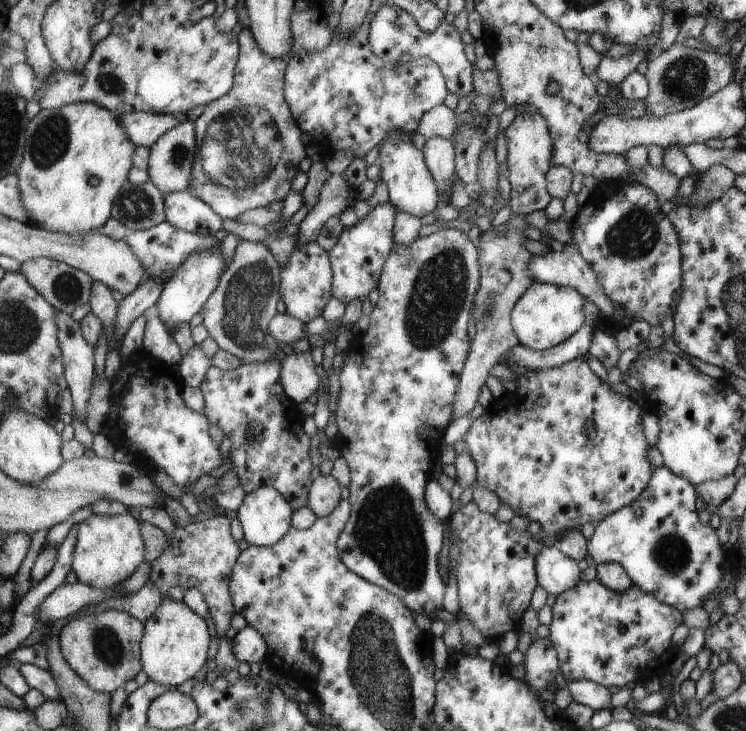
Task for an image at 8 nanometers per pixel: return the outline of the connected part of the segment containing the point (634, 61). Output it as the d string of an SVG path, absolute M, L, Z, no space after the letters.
M635 47L631 52L617 58L615 60L602 58L598 67L594 70L593 79L595 81L602 80L608 85L618 85L627 74L635 71L635 67L641 60L645 60L646 55L650 54L647 47Z

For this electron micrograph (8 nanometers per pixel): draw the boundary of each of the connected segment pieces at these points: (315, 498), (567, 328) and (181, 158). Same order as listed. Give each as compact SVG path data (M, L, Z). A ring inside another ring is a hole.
M318 475L309 486L308 504L316 517L322 517L335 509L340 501L340 484L329 475Z
M533 282L516 302L511 323L519 344L534 351L551 348L567 340L583 324L583 298L566 286Z
M185 120L166 130L149 147L148 180L159 192L187 190L191 178L191 154L195 152L193 121Z

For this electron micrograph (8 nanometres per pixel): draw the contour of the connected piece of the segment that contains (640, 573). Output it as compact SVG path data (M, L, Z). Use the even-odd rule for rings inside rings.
M665 465L652 468L652 478L640 496L608 514L594 526L591 537L586 540L587 554L595 565L609 562L620 564L633 585L652 594L660 603L673 606L681 612L701 607L730 565L725 560L726 548L718 543L716 532L697 520L694 490L692 483L673 474Z

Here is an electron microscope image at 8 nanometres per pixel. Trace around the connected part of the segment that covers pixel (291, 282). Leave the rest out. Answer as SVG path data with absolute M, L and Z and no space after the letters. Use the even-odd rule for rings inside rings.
M315 242L300 246L294 244L289 261L280 268L279 292L286 308L285 314L306 324L315 316L321 315L323 306L329 298L329 282L332 282L332 270L329 270L329 261L325 251Z

